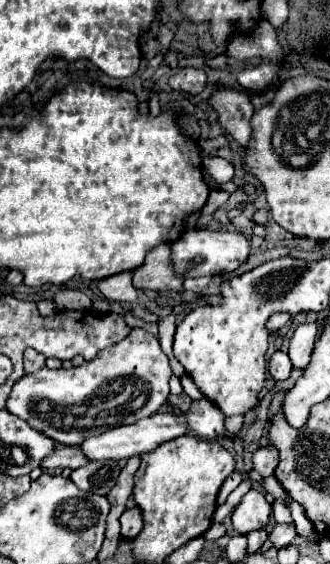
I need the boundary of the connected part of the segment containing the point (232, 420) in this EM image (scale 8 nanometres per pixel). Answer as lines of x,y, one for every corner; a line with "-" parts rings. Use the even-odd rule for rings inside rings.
225,415
227,419
225,419
225,427
227,427
227,431
229,431
229,435
239,435
239,431
241,431
241,425
243,425
243,415

